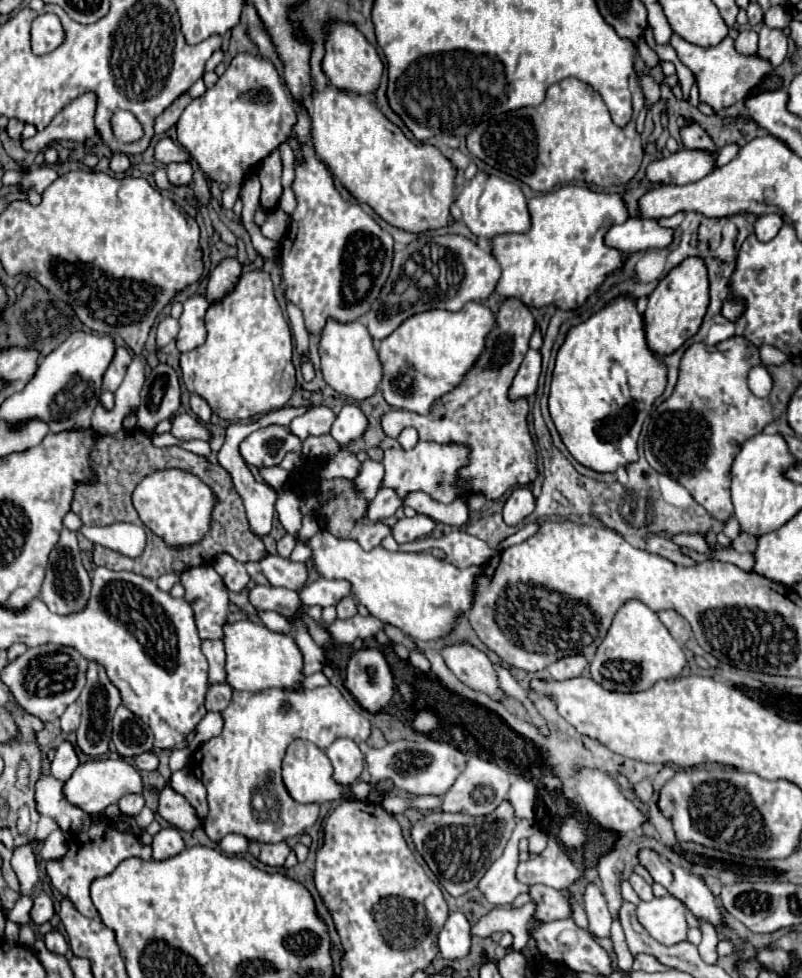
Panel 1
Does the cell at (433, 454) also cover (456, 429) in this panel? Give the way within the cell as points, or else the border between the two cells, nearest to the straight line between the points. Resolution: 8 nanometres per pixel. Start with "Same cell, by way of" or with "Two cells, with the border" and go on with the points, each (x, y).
Two cells, with the border (420, 440), (428, 441), (431, 443), (438, 443), (439, 445), (465, 445), (466, 448), (469, 448), (468, 458)

